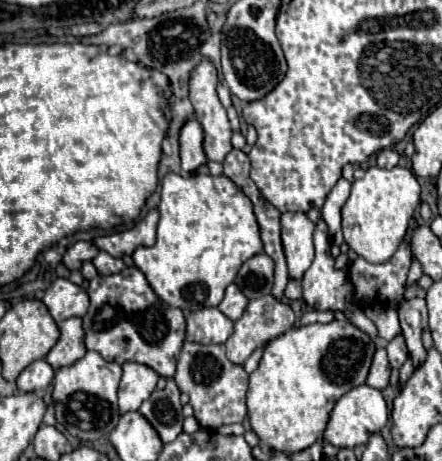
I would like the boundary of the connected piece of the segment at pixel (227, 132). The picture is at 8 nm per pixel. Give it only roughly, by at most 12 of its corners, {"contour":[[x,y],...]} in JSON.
{"contour":[[203,59],[189,99],[205,131],[207,159],[231,151],[227,111],[217,97],[215,67]]}

